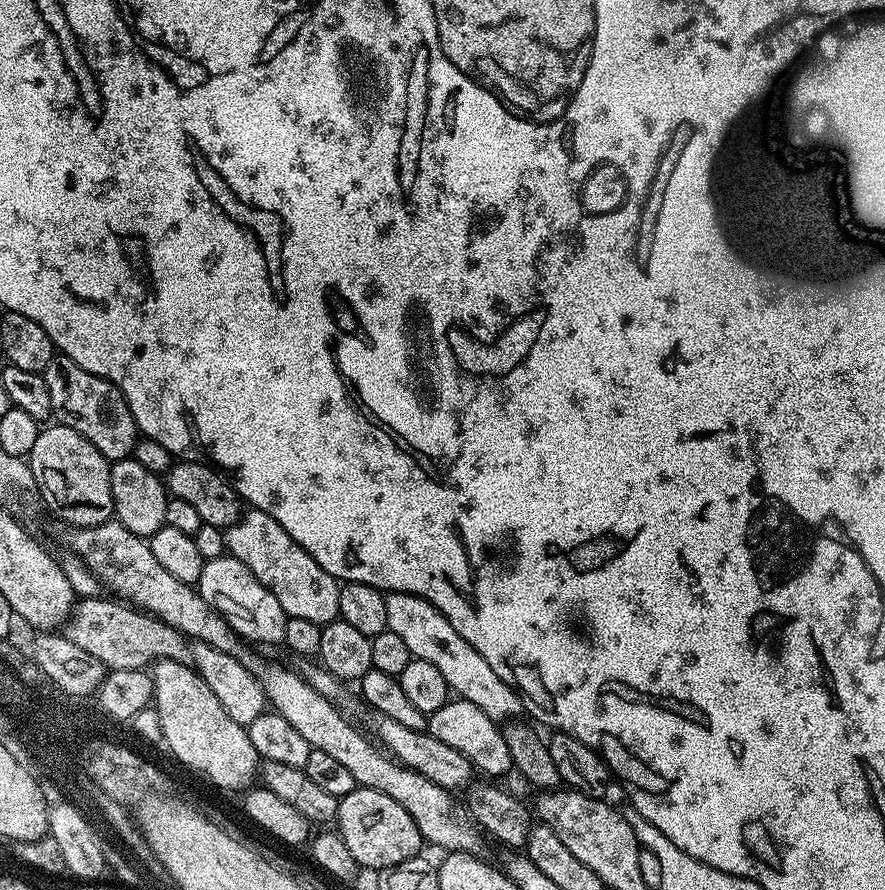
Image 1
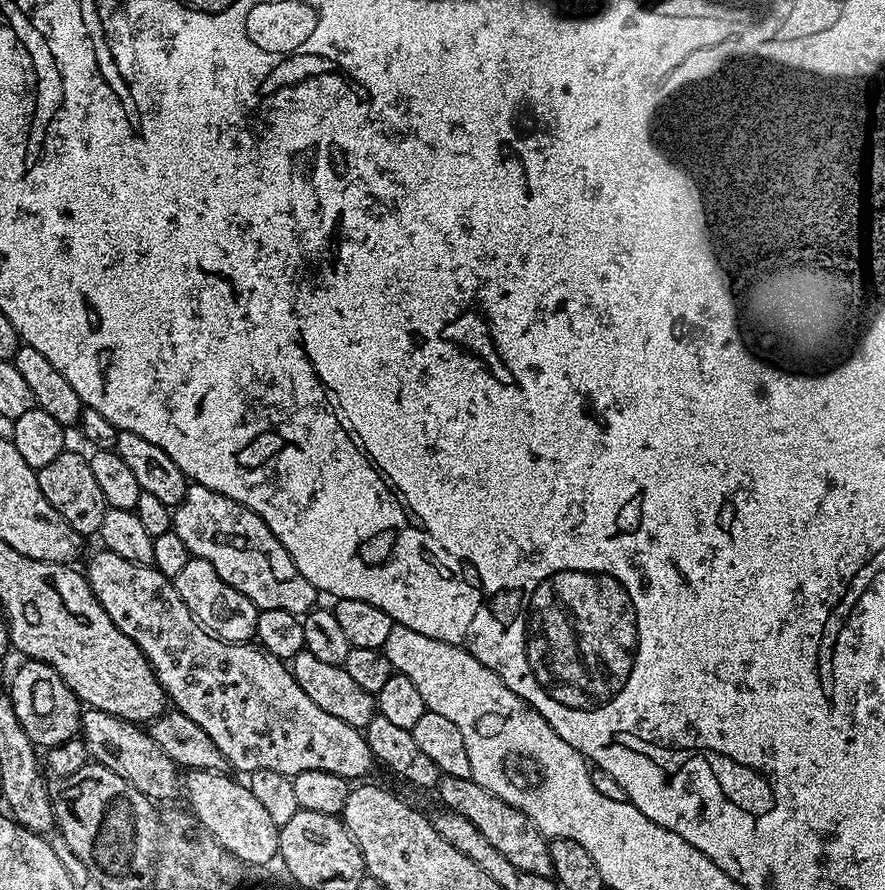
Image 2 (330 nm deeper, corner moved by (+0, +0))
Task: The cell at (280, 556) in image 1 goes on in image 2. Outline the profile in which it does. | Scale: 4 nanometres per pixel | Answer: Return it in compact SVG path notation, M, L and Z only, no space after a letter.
M189 483L182 502L172 513L172 531L186 542L186 550L198 560L210 562L234 590L246 594L256 609L286 610L303 617L317 607L317 588L294 566L290 554L274 534L246 506L201 484Z

